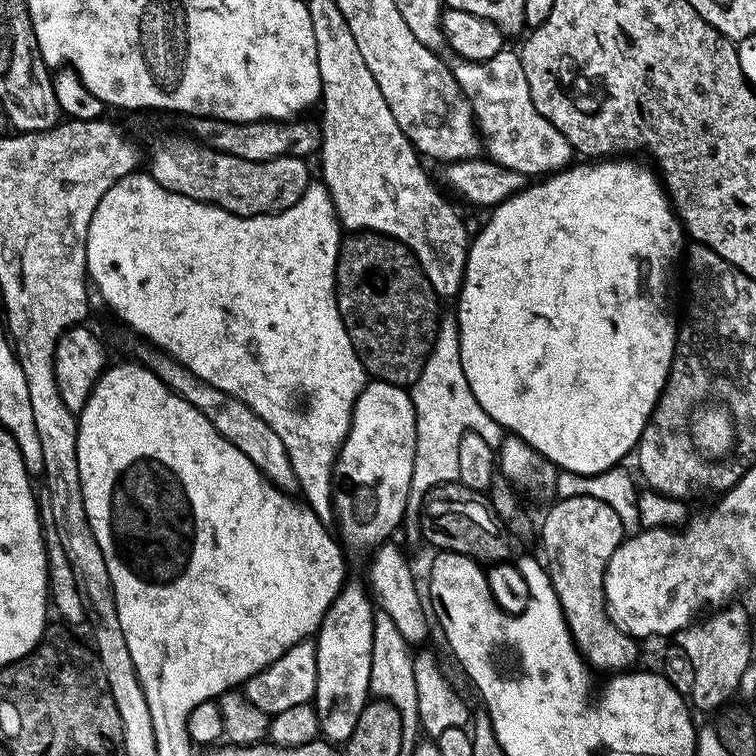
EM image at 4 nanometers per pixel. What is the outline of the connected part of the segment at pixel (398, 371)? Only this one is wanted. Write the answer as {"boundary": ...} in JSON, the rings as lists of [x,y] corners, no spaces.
{"boundary":[[[352,232],[345,235],[340,241],[340,253],[336,259],[336,301],[346,334],[350,334],[350,342],[365,373],[391,384],[415,384],[426,366],[426,358],[432,352],[442,315],[441,301],[434,286],[430,286],[426,274],[420,269],[416,255],[399,240],[391,240],[380,232]]]}

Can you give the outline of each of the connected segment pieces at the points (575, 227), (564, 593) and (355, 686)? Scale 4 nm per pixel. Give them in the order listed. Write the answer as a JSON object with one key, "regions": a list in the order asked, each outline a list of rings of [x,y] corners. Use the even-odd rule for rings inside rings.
{"regions":[[[[600,158],[595,162],[573,163],[567,168],[561,168],[559,172],[553,172],[529,183],[520,192],[516,192],[509,200],[503,200],[501,204],[495,205],[491,209],[488,221],[480,228],[480,233],[471,237],[468,246],[468,257],[466,258],[466,270],[464,271],[464,281],[460,287],[460,294],[455,301],[456,309],[454,315],[456,324],[460,328],[460,361],[462,370],[474,381],[474,391],[481,397],[480,405],[494,422],[498,422],[505,433],[522,438],[538,454],[542,454],[551,464],[555,464],[557,469],[572,471],[574,474],[584,476],[600,475],[603,472],[617,467],[621,463],[623,456],[633,455],[634,449],[639,445],[640,438],[644,434],[644,428],[648,425],[648,420],[656,408],[660,395],[664,393],[664,386],[668,383],[668,371],[672,365],[672,355],[676,349],[676,334],[678,331],[678,312],[676,316],[676,300],[672,297],[672,287],[676,284],[676,263],[681,263],[682,253],[686,248],[686,233],[681,225],[680,217],[676,214],[676,209],[672,207],[668,193],[664,191],[663,183],[651,167],[647,168],[644,164],[639,164],[636,158]]],[[[594,497],[560,498],[552,506],[544,521],[539,521],[538,537],[544,551],[542,560],[558,594],[572,640],[580,655],[597,673],[619,674],[631,669],[640,656],[640,648],[636,645],[639,643],[611,620],[604,597],[604,575],[610,554],[614,554],[626,536],[622,522],[606,502]]],[[[363,583],[341,587],[340,593],[328,608],[324,621],[315,633],[318,658],[318,682],[314,707],[320,736],[337,745],[343,745],[358,726],[358,714],[362,714],[370,699],[370,654],[374,650],[374,601]]]]}

